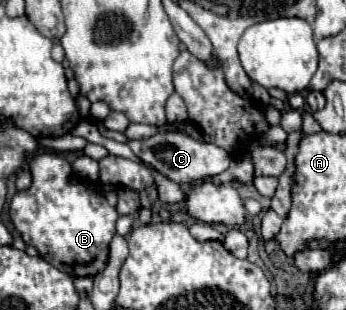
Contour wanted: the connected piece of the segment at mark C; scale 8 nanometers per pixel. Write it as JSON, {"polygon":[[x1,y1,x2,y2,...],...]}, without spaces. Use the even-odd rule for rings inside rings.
{"polygon":[[91,117,89,121,97,125,97,129,99,129,99,133,103,137,127,143,137,157,141,157,147,165,151,165,153,169,157,169,159,173,163,173,165,177,169,177,177,185,193,185,197,181,205,181,205,179,213,177,213,175,217,175,217,173,223,173,229,167,229,163,231,163,231,155,225,149,221,149,221,147,217,147,213,143,197,141,197,139,185,135,185,133,157,133,157,135,153,135,149,139,139,139,137,141,137,139,129,139,121,131,107,129,95,117]]}

